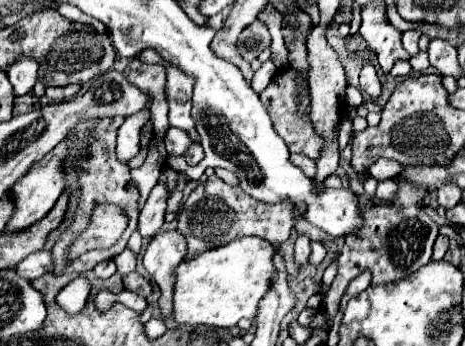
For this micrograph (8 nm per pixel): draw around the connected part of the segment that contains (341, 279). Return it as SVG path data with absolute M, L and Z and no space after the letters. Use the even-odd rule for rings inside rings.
M400 182L398 188L404 188L404 208L374 204L372 208L366 208L360 214L364 226L358 228L358 232L352 232L350 236L346 236L342 254L338 258L338 274L320 304L322 312L326 312L328 316L328 328L332 326L332 320L338 312L342 294L346 292L350 280L354 280L360 272L370 270L372 286L378 286L378 284L398 282L430 262L432 244L438 236L438 224L420 208L420 202L426 196L426 190L414 188L404 182Z

